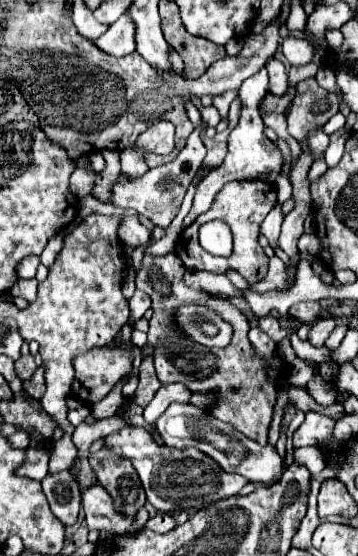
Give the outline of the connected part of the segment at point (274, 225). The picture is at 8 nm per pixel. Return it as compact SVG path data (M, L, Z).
M277 203L277 205L269 211L269 215L265 217L265 221L261 223L261 233L269 239L269 245L271 245L271 247L277 245L279 229L281 229L281 223L283 223L283 219L285 219L285 215L283 215L283 211L281 211L281 205L283 205L283 203Z

